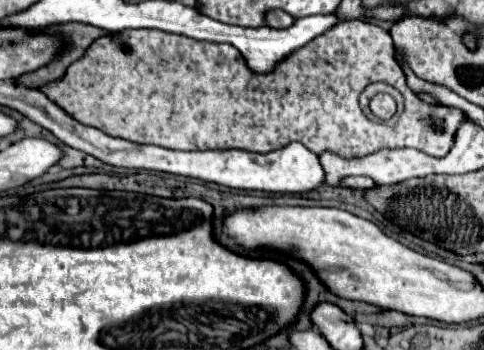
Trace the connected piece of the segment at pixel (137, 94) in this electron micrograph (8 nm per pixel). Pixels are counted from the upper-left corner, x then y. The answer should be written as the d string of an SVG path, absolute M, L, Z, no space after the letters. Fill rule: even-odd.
M364 21L336 23L332 29L282 59L282 63L278 63L268 75L250 71L242 53L228 43L196 41L160 29L126 29L116 35L98 37L86 53L66 69L62 79L40 87L40 91L74 119L98 127L112 137L122 137L142 145L148 141L174 141L156 145L182 151L246 149L254 153L270 153L298 141L316 155L330 151L344 159L362 159L380 149L404 147L414 147L432 157L446 157L452 149L458 127L468 121L468 115L458 107L432 105L416 97L416 93L406 85L406 75L394 57L388 31ZM374 81L384 81L396 87L404 97L404 113L394 127L368 121L358 107L360 93Z

